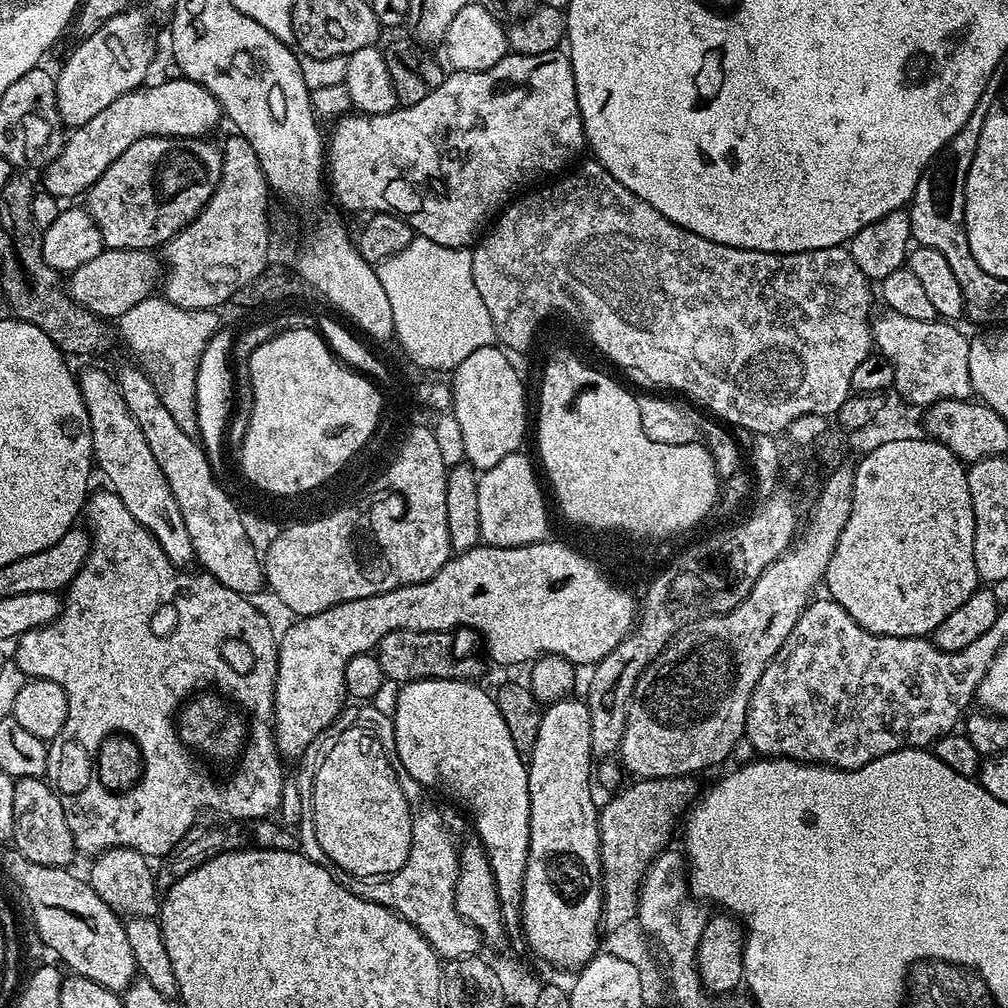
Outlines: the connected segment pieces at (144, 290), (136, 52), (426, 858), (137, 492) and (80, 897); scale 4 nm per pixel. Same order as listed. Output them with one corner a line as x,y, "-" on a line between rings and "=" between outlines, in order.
105,248
98,254
98,258
90,258
78,270
70,273
66,280
66,291
74,302
78,302
86,310
90,310
95,316
101,318
119,318
130,310
130,306
138,306
147,296
157,291
162,280
162,260
155,251
147,248
=
133,6
110,18
106,26
83,37
80,45
65,58
60,72
55,73
56,108
61,125
69,124
72,130
81,128
94,118
94,114
102,114
114,98
122,98
122,94
134,91
149,79
148,71
152,68
156,48
148,41
149,13
141,8
=
356,702
351,706
345,707
336,717
328,727
327,735
335,738
348,728
367,728
372,733
373,738
382,746
382,752
389,760
390,766
395,769
396,779
409,804
409,813
412,815
412,841
405,864
392,875
363,877
336,868
334,875
337,882
346,886
350,894
391,908
400,919
421,932
441,961
477,955
481,951
480,944
482,945
480,932
468,920
463,920
456,909
456,878
460,865
458,844
452,841
439,810
428,801
429,793
424,785
410,778
410,774
406,774
406,770
400,767
391,716
382,714
382,710
378,710
371,702
=
88,368
84,373
79,373
78,379
80,393
86,402
86,412
90,414
94,464
99,471
100,468
104,471
108,479
107,487
118,498
122,498
122,506
126,506
134,519
156,539
172,564
191,565
194,560
192,543
190,533
186,530
186,521
182,518
182,510
178,510
170,482
166,482
162,466
158,466
154,453
150,451
146,434
138,430
138,422
134,422
113,373
103,372
100,368
=
9,850
4,856
4,872
20,887
32,911
32,924
40,940
57,956
65,969
85,976
106,990
122,994
137,979
134,950
126,939
124,920
116,915
88,885
68,868
51,868
30,862
21,852

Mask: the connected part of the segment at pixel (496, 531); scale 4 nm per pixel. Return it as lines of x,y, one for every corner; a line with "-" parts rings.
523,451
510,454
498,466
483,469
478,476
478,522
480,538
493,548
517,548
539,544
549,535
548,508
536,472

